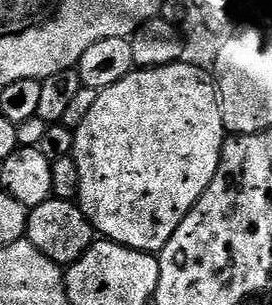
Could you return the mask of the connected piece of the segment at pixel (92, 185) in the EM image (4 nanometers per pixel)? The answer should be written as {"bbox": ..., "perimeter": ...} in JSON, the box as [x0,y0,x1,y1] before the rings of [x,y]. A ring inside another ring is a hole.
{"bbox":[71,63,227,253],"perimeter":[[[185,63],[134,69],[123,81],[97,92],[95,105],[73,131],[71,157],[79,169],[76,202],[98,236],[136,251],[160,253],[175,229],[203,197],[219,169],[227,132],[216,82],[204,70]]]}

